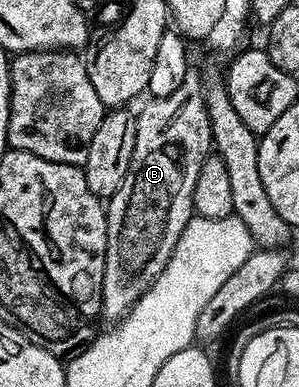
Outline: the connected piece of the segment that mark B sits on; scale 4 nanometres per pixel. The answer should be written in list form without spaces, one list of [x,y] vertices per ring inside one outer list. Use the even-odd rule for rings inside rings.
[[[190,72],[183,84],[175,88],[175,92],[162,98],[153,98],[139,110],[131,168],[123,184],[119,184],[119,192],[115,192],[115,196],[107,202],[107,260],[101,289],[102,319],[124,318],[143,296],[143,292],[149,290],[159,272],[163,272],[183,228],[194,217],[195,179],[199,177],[199,168],[210,157],[212,145],[211,124],[201,97],[201,80],[196,73]]]

